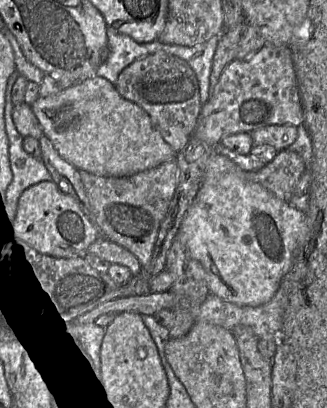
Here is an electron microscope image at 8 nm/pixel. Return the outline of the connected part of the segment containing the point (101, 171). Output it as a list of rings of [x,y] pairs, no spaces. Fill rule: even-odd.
[[[92,76],[30,105],[57,153],[78,170],[102,177],[125,177],[175,160],[176,152],[153,127],[149,115],[123,98],[109,80]]]

